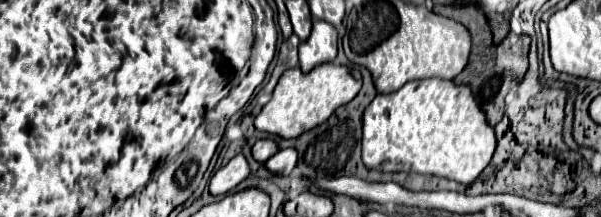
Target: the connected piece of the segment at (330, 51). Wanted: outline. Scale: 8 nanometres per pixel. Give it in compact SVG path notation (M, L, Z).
M319 19L313 21L313 29L307 41L299 45L299 67L309 73L321 63L333 61L337 55L337 29Z

